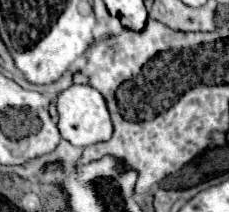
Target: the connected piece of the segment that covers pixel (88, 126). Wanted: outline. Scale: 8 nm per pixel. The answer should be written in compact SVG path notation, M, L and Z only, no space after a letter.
M72 85L66 91L62 91L58 95L56 101L58 107L58 129L60 135L70 141L76 147L88 147L94 143L102 143L108 141L112 137L112 121L110 121L110 113L106 107L104 97L100 95L100 91L96 91L90 85Z

